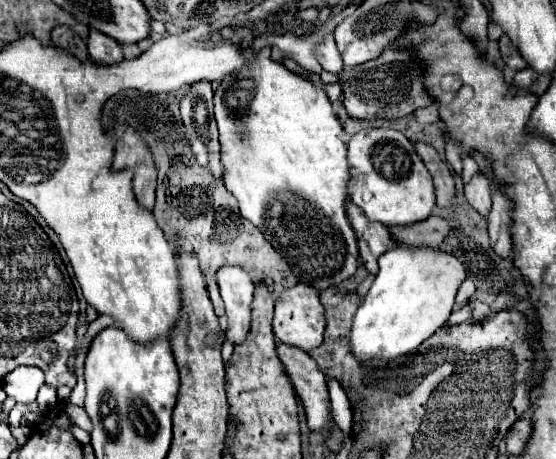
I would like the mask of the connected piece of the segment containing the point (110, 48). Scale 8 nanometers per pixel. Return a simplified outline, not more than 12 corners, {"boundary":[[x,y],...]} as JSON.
{"boundary":[[90,31],[88,53],[96,65],[124,61],[120,45]]}

